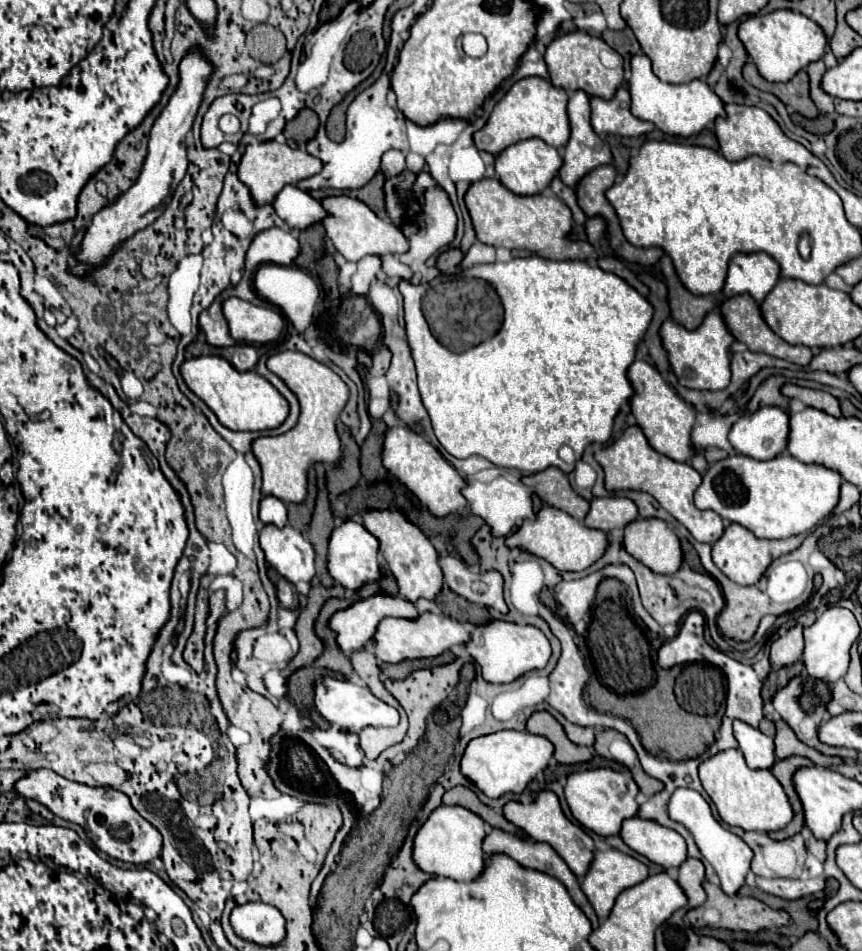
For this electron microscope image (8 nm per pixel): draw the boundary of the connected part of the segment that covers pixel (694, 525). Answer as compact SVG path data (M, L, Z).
M629 426L621 438L617 438L611 446L603 448L603 452L595 454L597 462L605 472L605 488L609 492L619 490L641 490L651 494L675 520L679 520L695 540L699 542L715 542L723 534L723 520L715 512L701 512L693 504L693 492L701 484L699 472L687 462L675 462L663 454L659 454L645 438L639 426Z

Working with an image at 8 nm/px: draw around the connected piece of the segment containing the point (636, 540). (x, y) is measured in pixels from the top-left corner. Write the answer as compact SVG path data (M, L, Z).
M659 518L627 524L623 542L625 550L655 574L675 574L681 566L679 538L671 526Z

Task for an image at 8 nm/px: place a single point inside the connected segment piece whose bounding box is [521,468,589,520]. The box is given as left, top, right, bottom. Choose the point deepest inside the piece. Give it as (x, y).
(552, 485)

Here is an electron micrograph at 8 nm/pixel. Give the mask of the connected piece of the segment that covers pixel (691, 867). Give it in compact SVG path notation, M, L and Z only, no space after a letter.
M687 858L679 866L679 876L677 882L689 896L687 910L693 906L701 906L705 902L705 890L703 890L703 880L705 880L705 866L697 858Z

